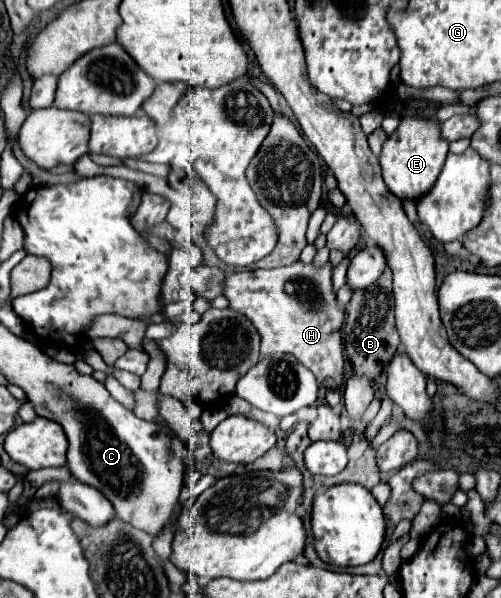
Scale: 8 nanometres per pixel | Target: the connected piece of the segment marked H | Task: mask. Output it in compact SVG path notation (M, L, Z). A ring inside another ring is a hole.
M300 261L288 267L254 269L226 275L222 281L222 295L228 299L228 309L244 313L256 327L262 345L262 357L270 353L292 353L302 365L316 373L318 381L326 377L336 379L344 373L342 323L344 311L338 309L332 293L330 265L316 269Z

